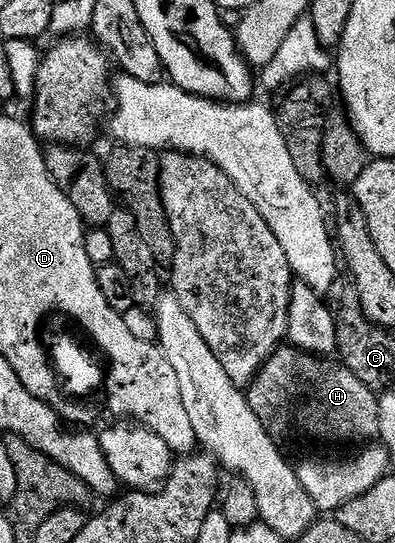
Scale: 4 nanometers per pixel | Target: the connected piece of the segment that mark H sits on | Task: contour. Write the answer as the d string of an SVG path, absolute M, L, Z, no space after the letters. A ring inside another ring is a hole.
M282 346L274 352L257 372L257 376L247 389L251 410L267 426L273 424L298 424L309 436L317 440L365 440L361 442L373 442L379 436L379 396L372 392L351 370L347 370L344 364L334 362L329 358L318 358L316 355L302 352L300 348ZM305 400L301 413L296 412L297 403Z

